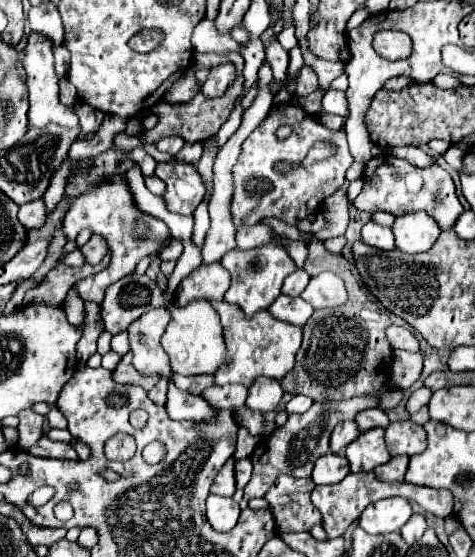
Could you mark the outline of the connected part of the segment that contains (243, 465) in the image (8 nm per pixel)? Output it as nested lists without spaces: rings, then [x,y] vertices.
[[[248,457],[236,461],[234,477],[236,477],[236,487],[238,489],[244,489],[246,487],[246,483],[250,481],[250,475],[252,475],[252,461]]]

